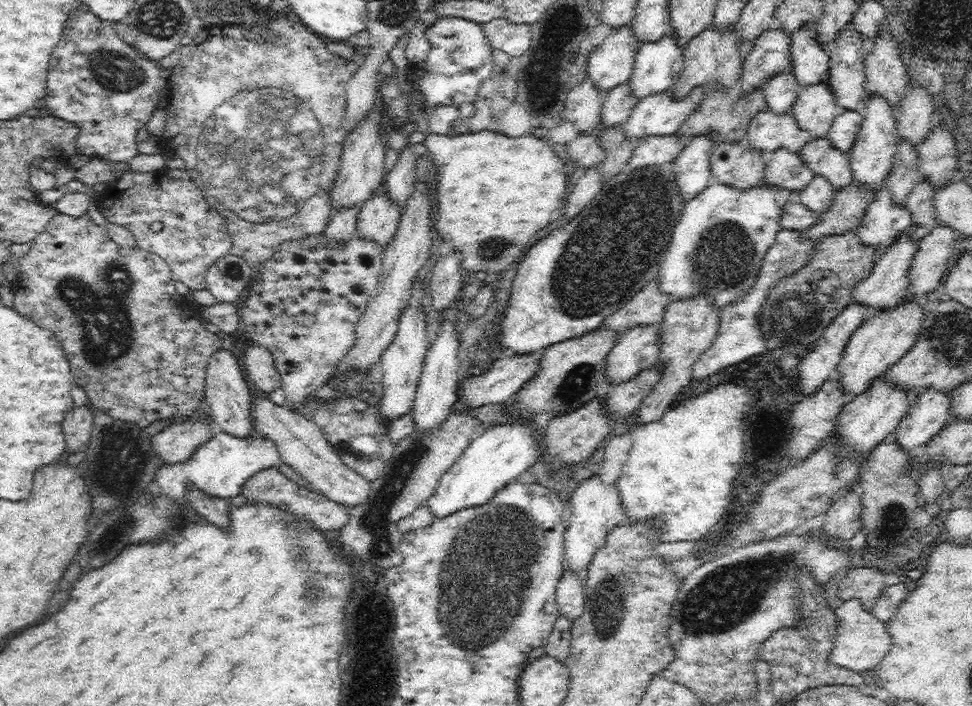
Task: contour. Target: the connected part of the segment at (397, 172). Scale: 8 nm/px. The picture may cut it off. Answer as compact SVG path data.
M408 144L402 152L398 152L394 169L385 176L385 188L390 192L390 199L400 207L401 212L415 191L417 169L414 163L416 159Z

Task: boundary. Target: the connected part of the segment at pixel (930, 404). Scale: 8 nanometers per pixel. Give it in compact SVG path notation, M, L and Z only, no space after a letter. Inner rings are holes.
M924 388L923 391L914 395L909 409L895 429L896 442L906 452L910 452L916 446L924 446L924 444L929 443L950 420L950 403L948 393L940 392L935 388Z

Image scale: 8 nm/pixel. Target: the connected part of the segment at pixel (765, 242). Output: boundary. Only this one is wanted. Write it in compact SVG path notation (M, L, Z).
M721 183L710 184L695 198L685 202L659 270L657 281L660 290L678 300L694 298L700 294L709 296L718 310L736 302L756 282L764 254L774 245L781 229L784 206L794 198L796 194L792 191L781 187L768 187L765 184L752 189L738 189Z

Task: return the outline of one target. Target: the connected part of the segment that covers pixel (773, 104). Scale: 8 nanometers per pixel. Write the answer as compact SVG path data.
M791 71L773 76L762 89L767 108L776 114L788 114L791 112L802 87Z

